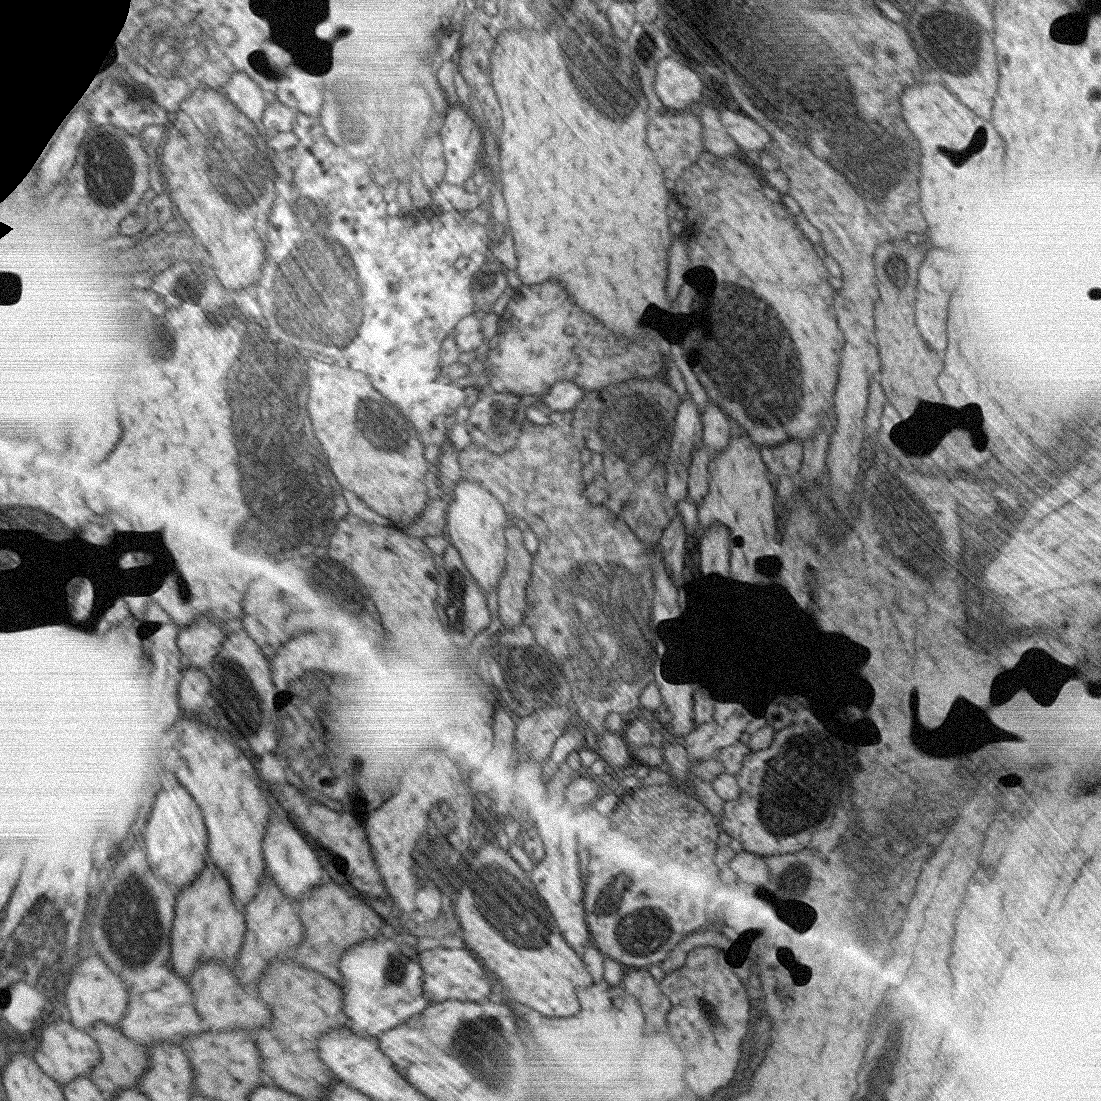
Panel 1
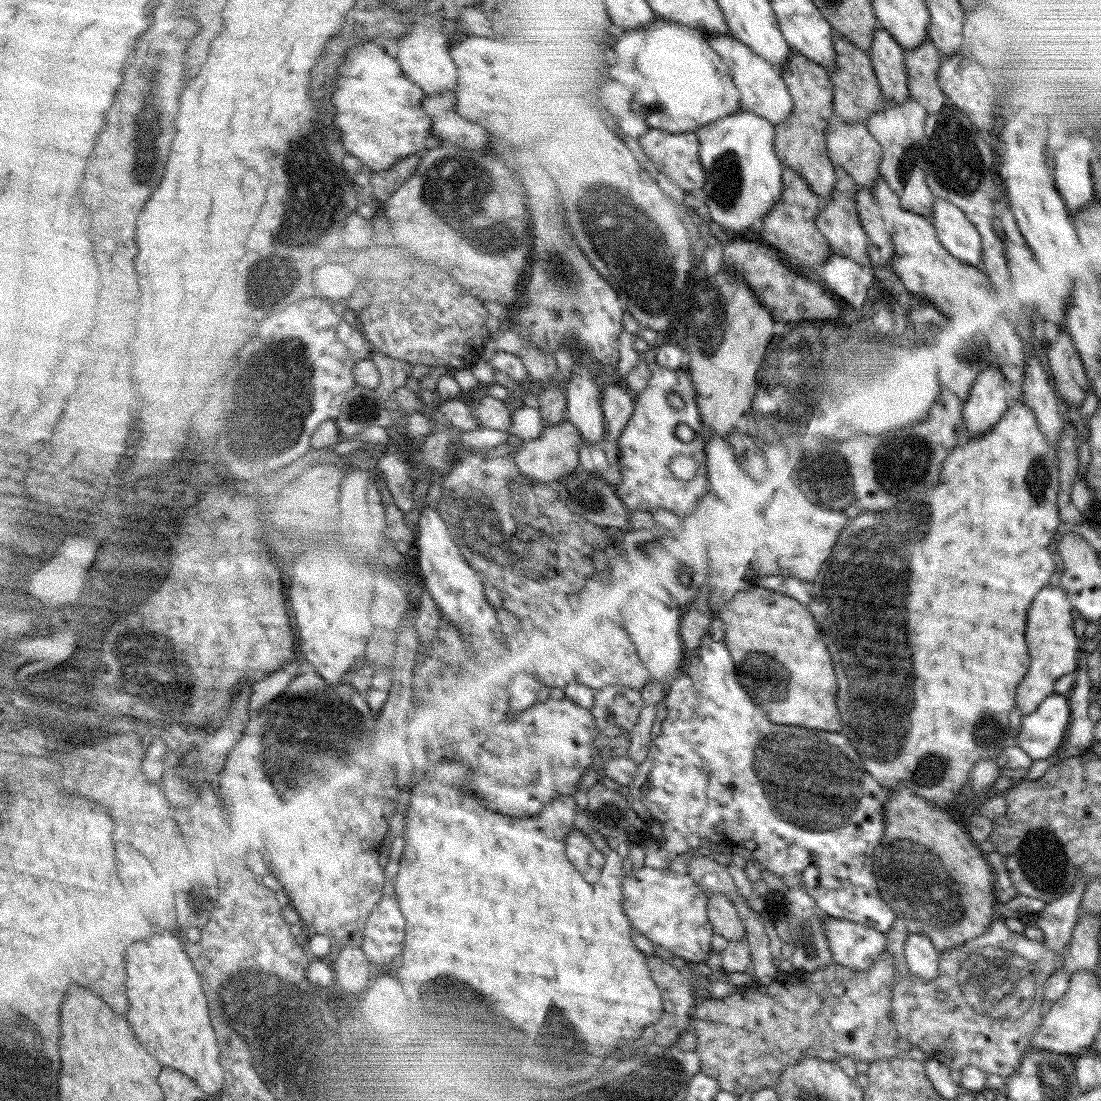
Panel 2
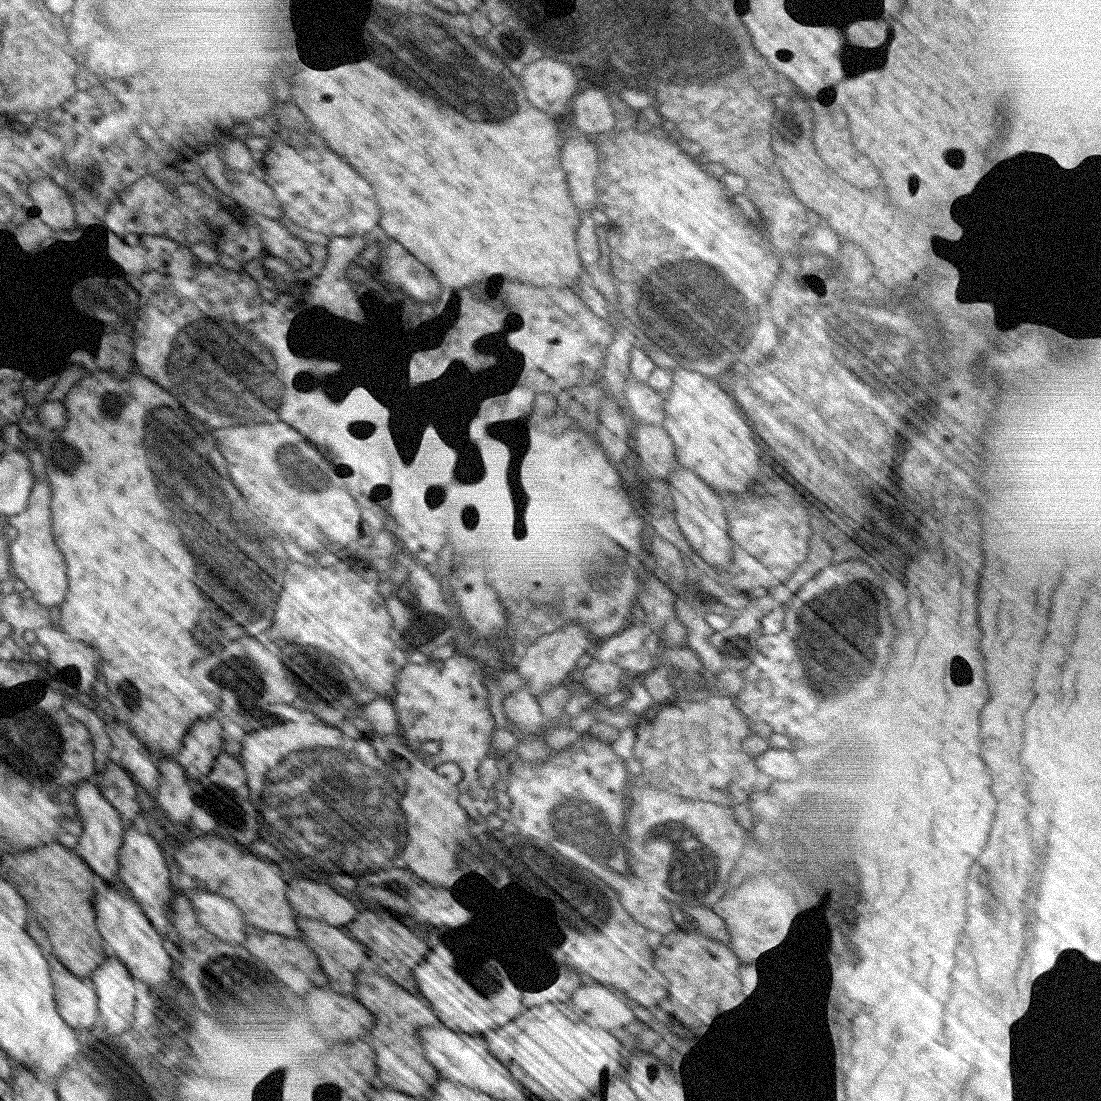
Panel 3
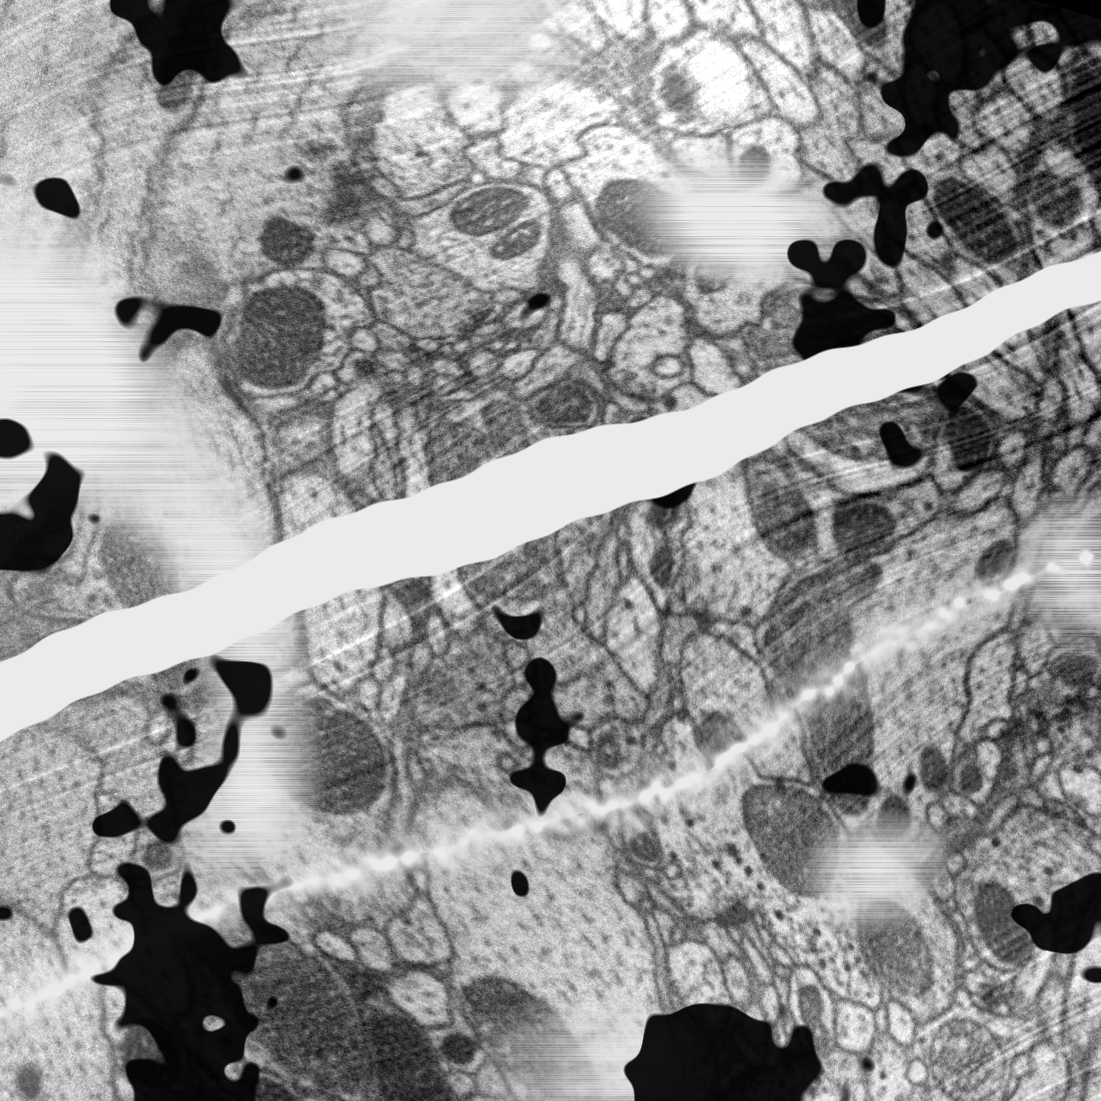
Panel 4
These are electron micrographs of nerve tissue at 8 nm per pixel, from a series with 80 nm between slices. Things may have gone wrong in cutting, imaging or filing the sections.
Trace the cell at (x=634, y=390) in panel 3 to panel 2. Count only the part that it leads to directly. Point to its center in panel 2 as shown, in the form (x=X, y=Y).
(x=379, y=649)

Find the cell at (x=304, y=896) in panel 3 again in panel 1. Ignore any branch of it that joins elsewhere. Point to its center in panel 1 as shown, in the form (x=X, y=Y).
(x=287, y=857)

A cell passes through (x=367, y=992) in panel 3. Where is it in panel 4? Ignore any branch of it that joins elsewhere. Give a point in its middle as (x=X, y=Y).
(x=823, y=147)

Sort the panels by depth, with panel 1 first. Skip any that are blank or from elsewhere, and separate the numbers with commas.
1, 4, 2, 3

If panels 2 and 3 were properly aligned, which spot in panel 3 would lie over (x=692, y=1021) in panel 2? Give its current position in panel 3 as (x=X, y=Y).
(x=267, y=89)

